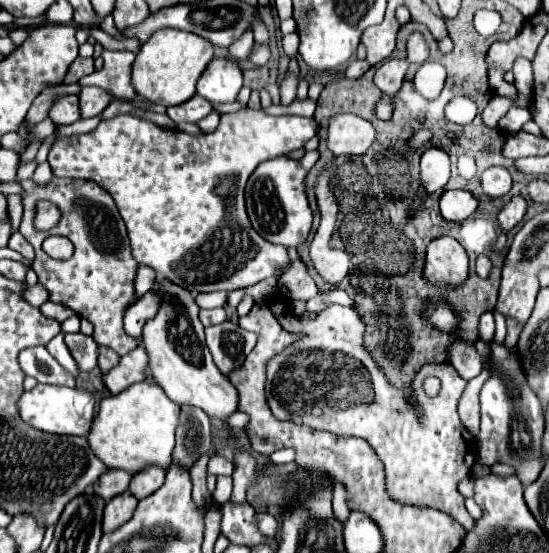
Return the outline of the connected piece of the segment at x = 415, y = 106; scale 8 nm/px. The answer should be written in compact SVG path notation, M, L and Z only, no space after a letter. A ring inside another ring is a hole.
M375 68L367 70L357 80L343 78L335 84L325 86L319 100L317 100L317 110L315 110L317 136L321 142L319 144L321 160L317 162L309 176L314 179L317 178L321 170L319 168L325 166L329 162L329 158L335 160L337 170L331 176L329 184L331 184L331 190L335 194L335 200L339 204L339 214L337 214L337 230L335 230L335 235L332 235L332 242L334 247L345 250L351 256L351 270L339 286L332 287L327 286L327 282L323 282L323 278L315 270L309 256L309 245L319 226L320 215L318 212L314 213L307 242L301 244L297 248L297 252L301 254L305 266L309 268L309 274L321 290L343 288L353 298L355 308L363 316L363 322L367 328L367 332L365 332L367 350L379 360L379 366L385 370L389 380L393 380L397 386L411 388L411 380L413 380L415 372L427 362L445 362L445 350L447 350L447 336L443 336L441 332L431 332L431 328L427 328L427 324L423 324L423 320L419 320L419 312L415 312L415 308L419 308L419 300L423 300L423 296L433 294L433 286L425 284L425 276L423 276L425 250L427 250L429 242L447 234L447 236L457 238L457 242L463 244L463 248L467 250L469 276L461 286L453 288L453 294L455 294L455 300L463 300L463 326L465 326L467 336L471 336L471 340L477 340L479 316L487 310L493 310L495 302L497 302L497 290L499 290L505 250L497 254L497 252L493 252L491 244L497 240L497 220L495 220L497 208L503 206L501 200L507 202L507 194L499 200L489 200L479 190L479 176L475 176L471 182L465 182L463 178L459 178L457 188L465 188L479 198L479 208L477 208L479 214L477 216L483 216L483 218L475 218L475 222L471 218L469 226L467 226L467 222L461 224L461 222L443 220L439 216L441 192L425 194L425 190L421 186L419 158L421 158L423 150L421 148L419 150L409 148L411 136L421 128L431 130L431 134L435 134L435 136L425 146L433 144L433 146L443 148L451 156L453 164L457 164L457 158L461 154L473 156L478 175L492 166L505 167L513 176L513 185L509 191L511 197L520 195L527 199L529 196L525 184L533 176L521 173L515 168L515 160L505 158L501 154L501 146L507 140L507 134L503 130L487 128L481 120L481 114L467 126L459 126L459 124L449 122L445 118L445 104L447 102L439 100L439 98L437 100L425 100L413 88L413 80L411 80L413 76L407 76L401 90L393 96L393 118L389 122L379 120L375 114L375 104L379 102L383 92L375 86L373 74L375 74ZM339 112L357 114L375 126L375 130L377 130L375 142L363 156L353 156L353 158L343 160L343 156L335 158L329 152L326 146L329 118L339 114ZM491 138L495 138L495 142L485 142ZM397 198L423 198L423 200L421 200L421 206L415 208L415 212L411 216L397 218ZM479 254L487 254L493 260L493 270L491 270L487 280L481 280L475 272L475 258Z

